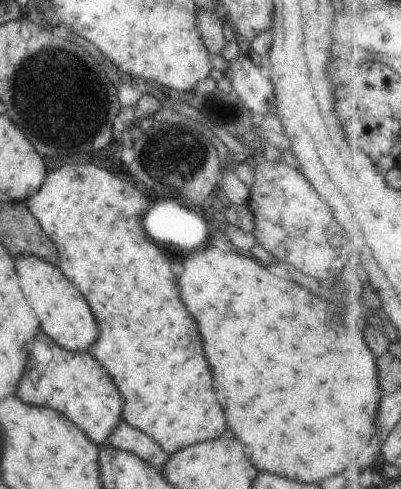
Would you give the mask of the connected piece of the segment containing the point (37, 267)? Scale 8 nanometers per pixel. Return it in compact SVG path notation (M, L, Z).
M18 255L14 258L16 274L20 276L20 288L26 300L36 312L42 330L60 346L70 350L88 350L98 338L98 326L84 296L76 285L61 271L61 268L36 255Z

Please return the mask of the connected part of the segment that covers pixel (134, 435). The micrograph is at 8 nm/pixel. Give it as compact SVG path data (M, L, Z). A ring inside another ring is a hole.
M120 421L108 435L108 440L113 447L126 452L133 452L159 471L169 457L161 446L158 446L154 440L150 440L150 436L146 436L144 432L132 428L126 422Z

